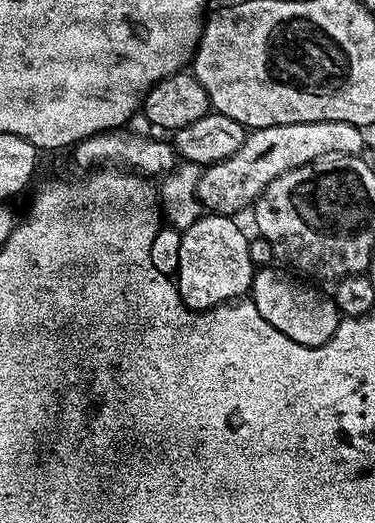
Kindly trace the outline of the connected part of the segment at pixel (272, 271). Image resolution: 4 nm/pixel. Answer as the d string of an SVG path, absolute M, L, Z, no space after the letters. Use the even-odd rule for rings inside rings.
M274 266L255 269L254 283L250 285L248 298L256 304L260 316L264 316L264 320L268 320L268 324L272 324L276 332L284 332L288 340L296 340L296 344L319 346L332 340L332 332L336 332L340 321L338 305L335 304L333 297L326 295L325 298L320 291L297 282L302 280L293 273L278 269Z

